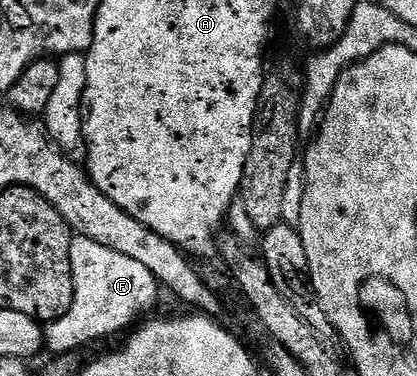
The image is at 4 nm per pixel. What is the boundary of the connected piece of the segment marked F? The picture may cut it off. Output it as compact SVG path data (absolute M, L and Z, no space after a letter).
M71 237L70 259L74 281L72 308L68 308L64 317L49 323L44 330L45 349L51 350L54 356L81 351L81 346L89 342L118 334L125 326L133 327L139 319L151 313L149 310L157 304L160 291L158 279L148 272L148 268L144 268L144 264L120 252L112 252L112 248L104 248L104 244L96 244L96 240Z

